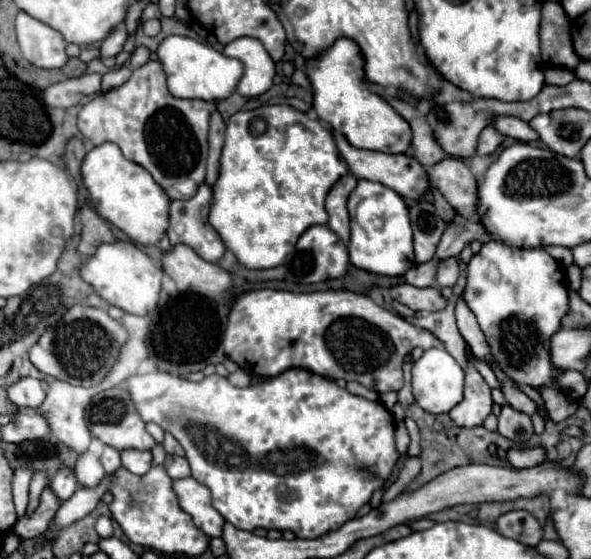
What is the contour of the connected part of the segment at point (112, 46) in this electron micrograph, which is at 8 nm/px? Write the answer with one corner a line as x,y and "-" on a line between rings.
120,24
114,32
110,32
110,36
102,42
100,46
100,58
110,58
110,56
116,56
118,52
122,52
122,46
126,42
126,30
120,30
124,28
124,24

